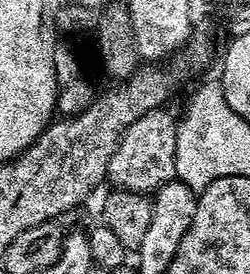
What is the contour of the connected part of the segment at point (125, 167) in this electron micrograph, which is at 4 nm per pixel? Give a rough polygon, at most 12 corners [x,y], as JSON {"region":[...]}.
{"region":[[140,116],[110,161],[115,187],[149,195],[175,181],[178,122]]}

